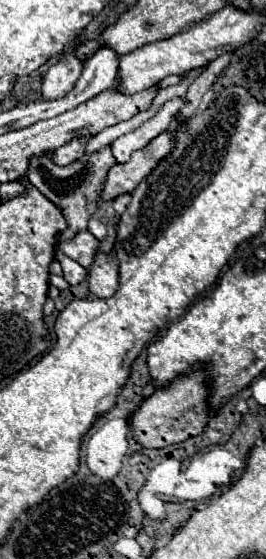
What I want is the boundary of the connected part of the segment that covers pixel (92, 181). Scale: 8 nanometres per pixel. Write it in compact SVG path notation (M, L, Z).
M102 146L98 152L84 154L82 158L74 160L68 166L58 166L54 162L54 152L44 152L40 156L30 156L28 158L28 172L26 178L46 196L50 198L56 206L62 206L62 214L66 214L66 220L70 222L66 234L62 234L60 240L70 238L70 234L76 234L86 228L90 216L94 214L98 206L98 190L102 188L102 182L106 178L106 172L110 166L104 166L104 156L108 162L112 162L112 152L110 146Z

